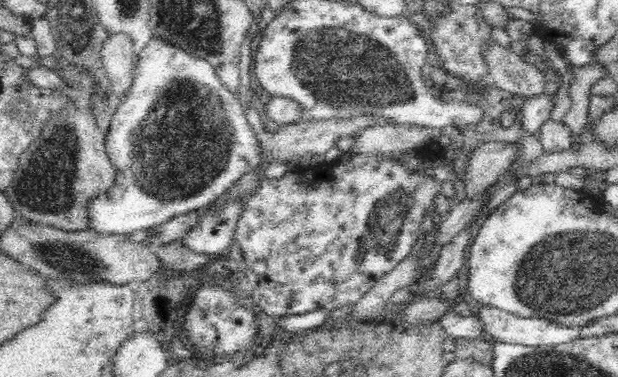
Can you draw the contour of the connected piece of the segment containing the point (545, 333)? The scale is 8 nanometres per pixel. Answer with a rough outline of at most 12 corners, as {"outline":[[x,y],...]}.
{"outline":[[485,305],[486,332],[500,342],[547,347],[580,338],[580,327]]}

